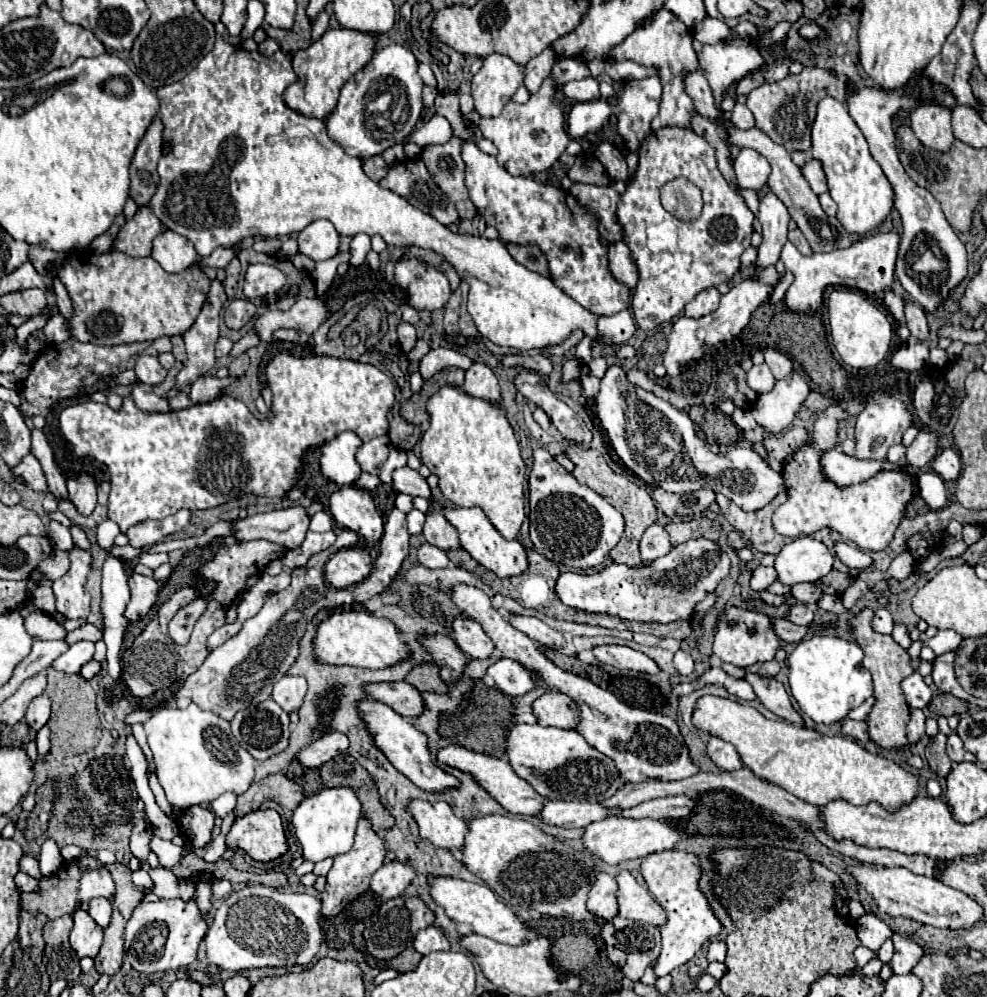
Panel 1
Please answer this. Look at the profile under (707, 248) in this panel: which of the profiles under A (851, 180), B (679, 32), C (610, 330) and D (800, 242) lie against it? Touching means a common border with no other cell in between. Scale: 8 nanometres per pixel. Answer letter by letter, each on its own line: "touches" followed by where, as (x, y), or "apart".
A: apart
B: touches (671, 126)
C: touches (633, 316)
D: apart

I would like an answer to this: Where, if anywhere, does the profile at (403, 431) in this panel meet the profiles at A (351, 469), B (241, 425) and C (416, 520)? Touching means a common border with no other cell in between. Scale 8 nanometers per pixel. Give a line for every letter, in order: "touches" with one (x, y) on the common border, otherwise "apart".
A: apart
B: touches (387, 418)
C: apart

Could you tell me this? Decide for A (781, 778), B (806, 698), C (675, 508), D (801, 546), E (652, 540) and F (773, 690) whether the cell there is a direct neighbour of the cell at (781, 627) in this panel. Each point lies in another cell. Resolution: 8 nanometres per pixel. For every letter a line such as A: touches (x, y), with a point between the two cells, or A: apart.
A: apart
B: touches (801, 640)
C: apart
D: apart
E: apart
F: apart

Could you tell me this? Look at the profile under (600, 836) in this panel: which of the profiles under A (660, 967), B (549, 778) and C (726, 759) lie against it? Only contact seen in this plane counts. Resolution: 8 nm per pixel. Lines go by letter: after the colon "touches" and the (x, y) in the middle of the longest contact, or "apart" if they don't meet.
A: touches (656, 852)
B: apart
C: apart

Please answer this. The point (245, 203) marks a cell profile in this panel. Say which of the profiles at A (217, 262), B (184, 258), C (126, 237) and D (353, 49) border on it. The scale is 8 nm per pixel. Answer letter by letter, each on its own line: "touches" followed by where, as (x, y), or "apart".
A: touches (217, 248)
B: touches (186, 238)
C: touches (157, 217)
D: touches (289, 86)

